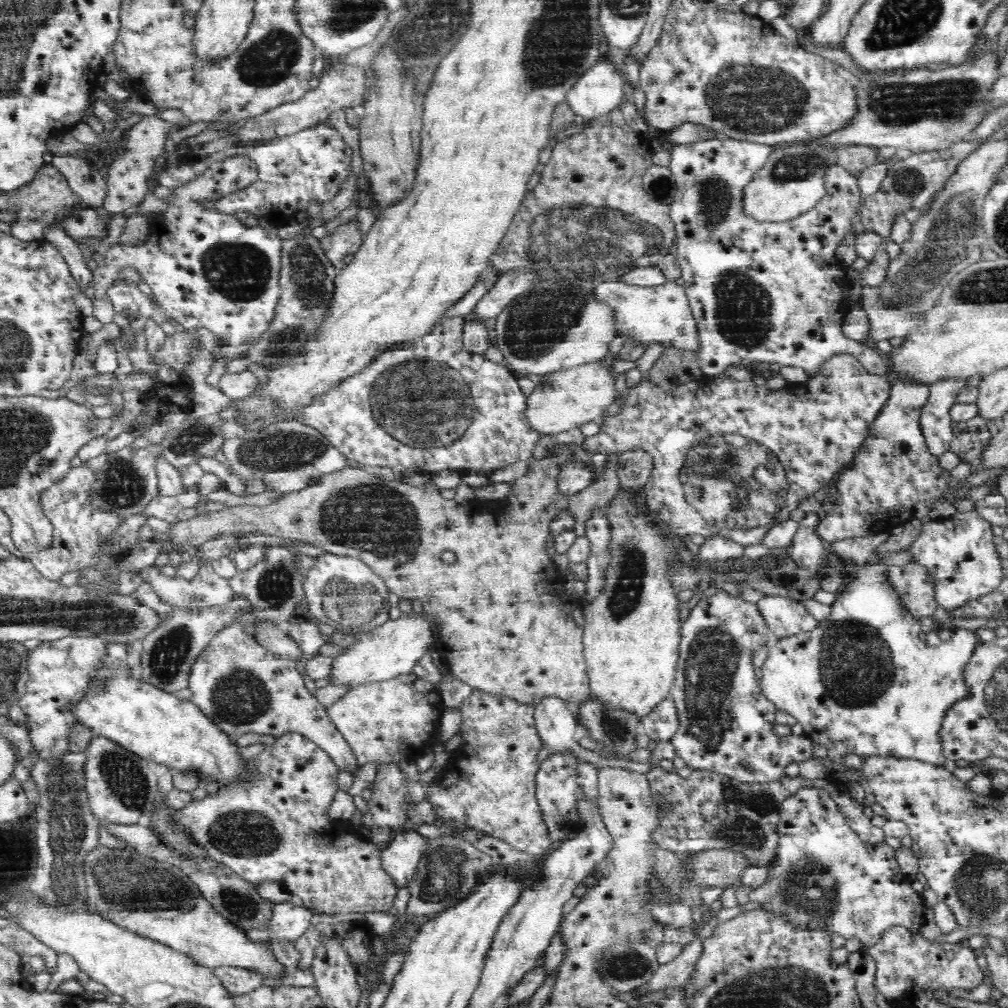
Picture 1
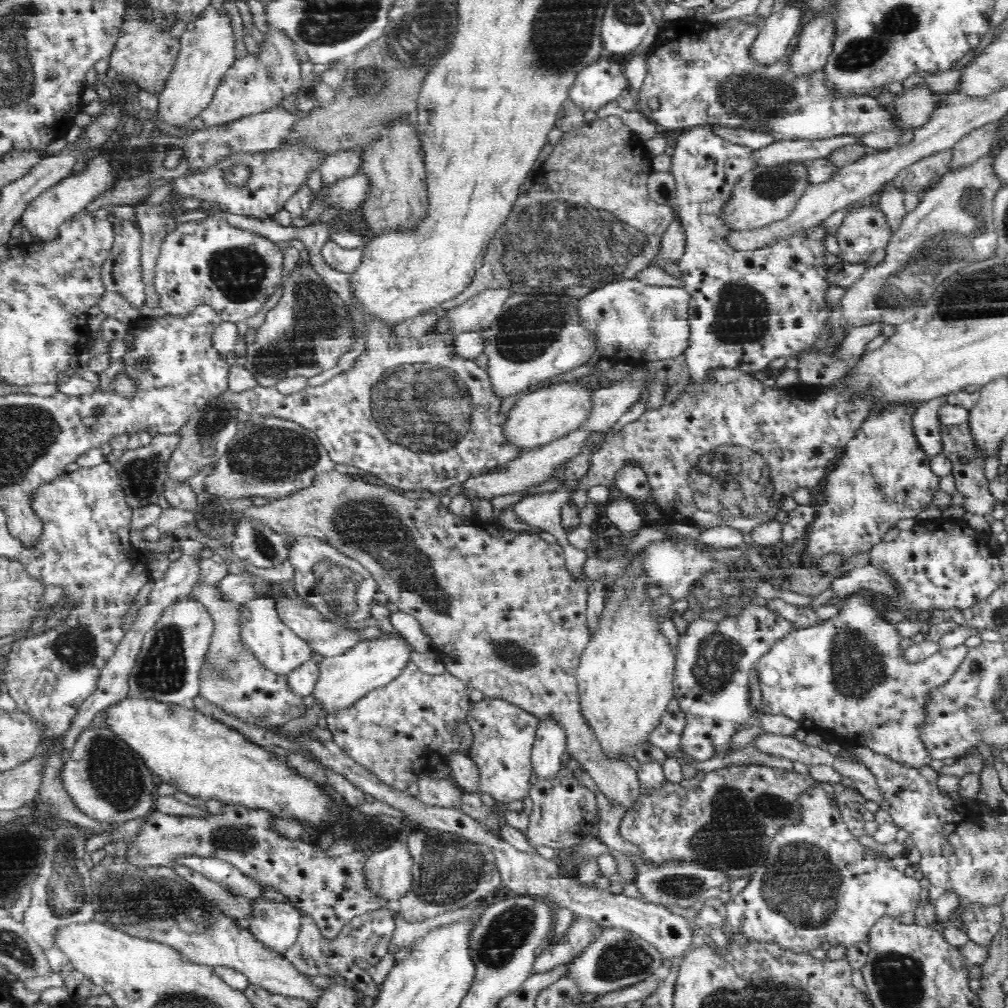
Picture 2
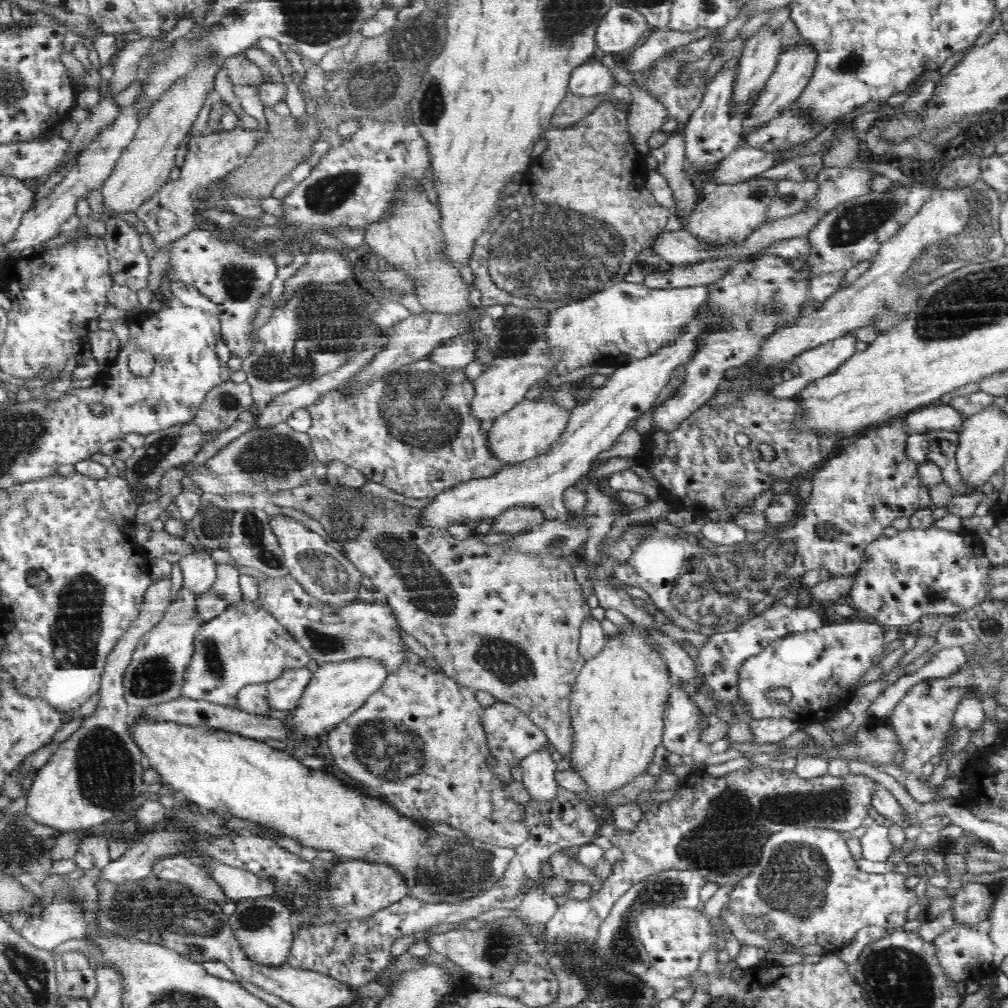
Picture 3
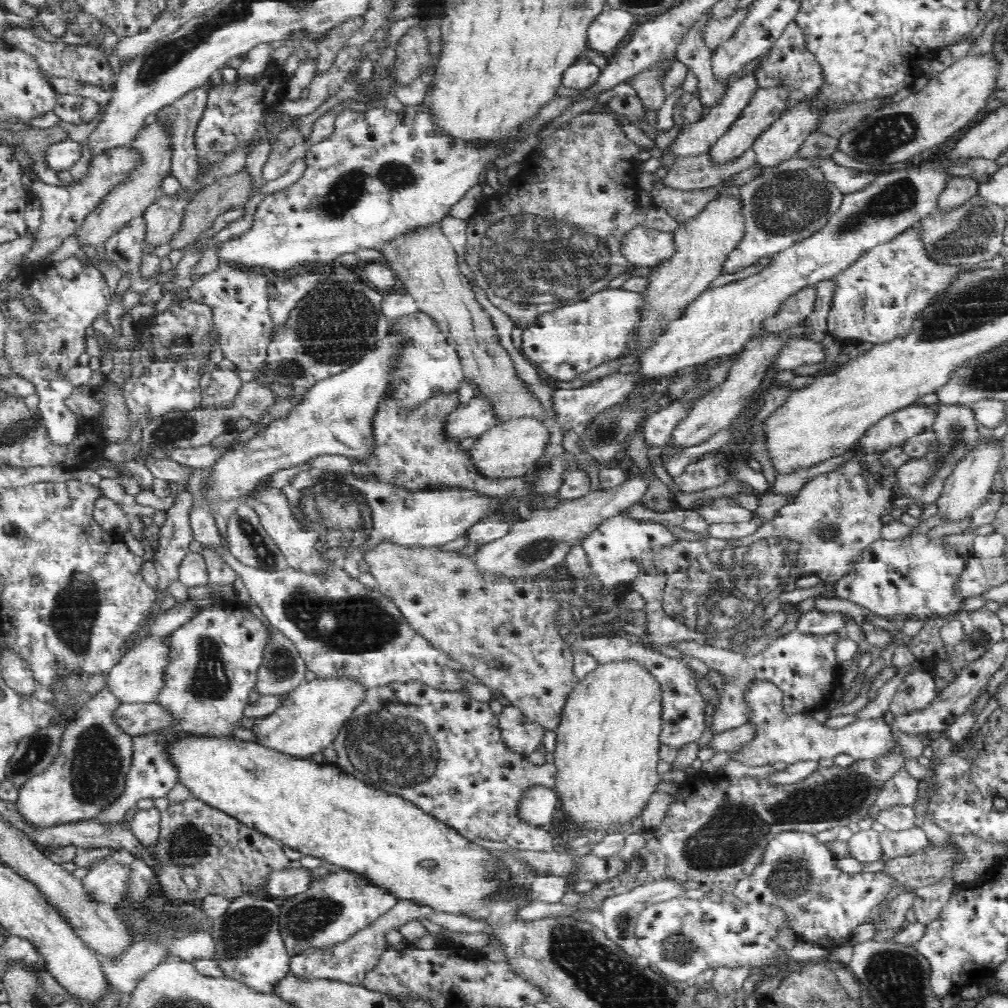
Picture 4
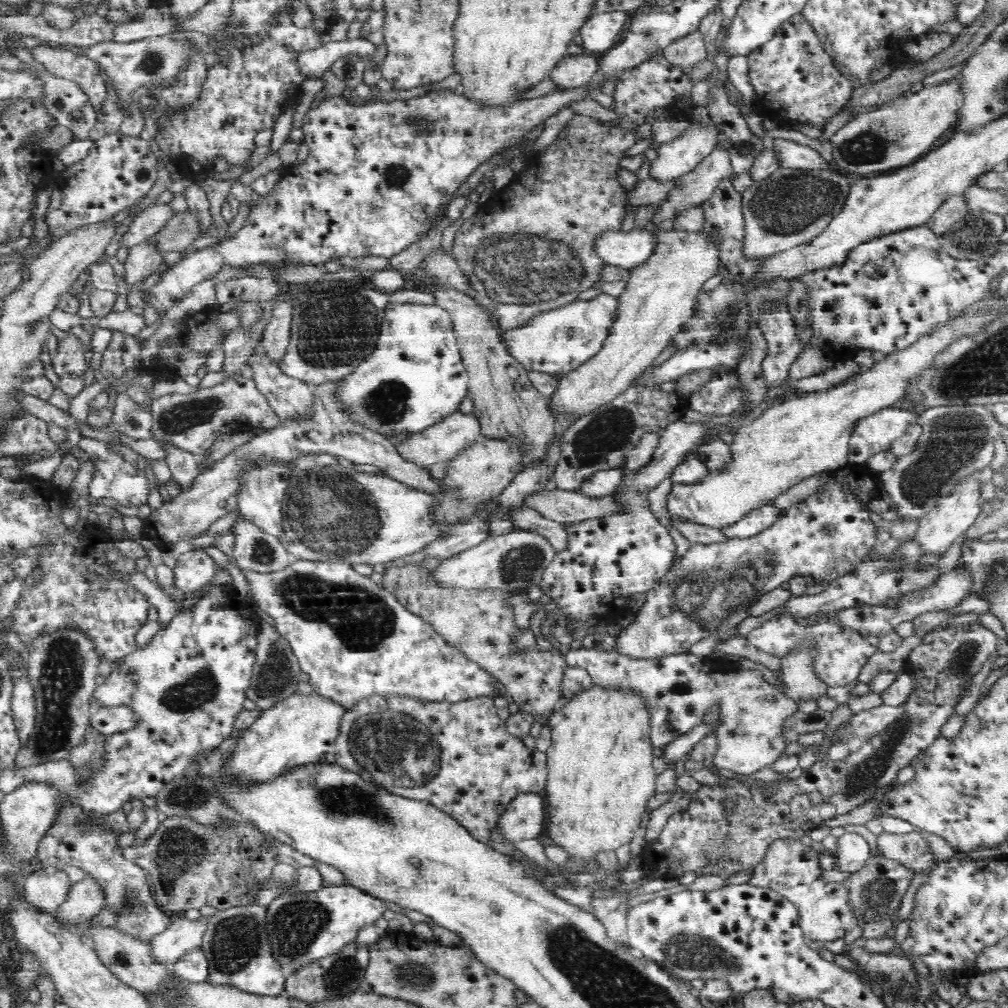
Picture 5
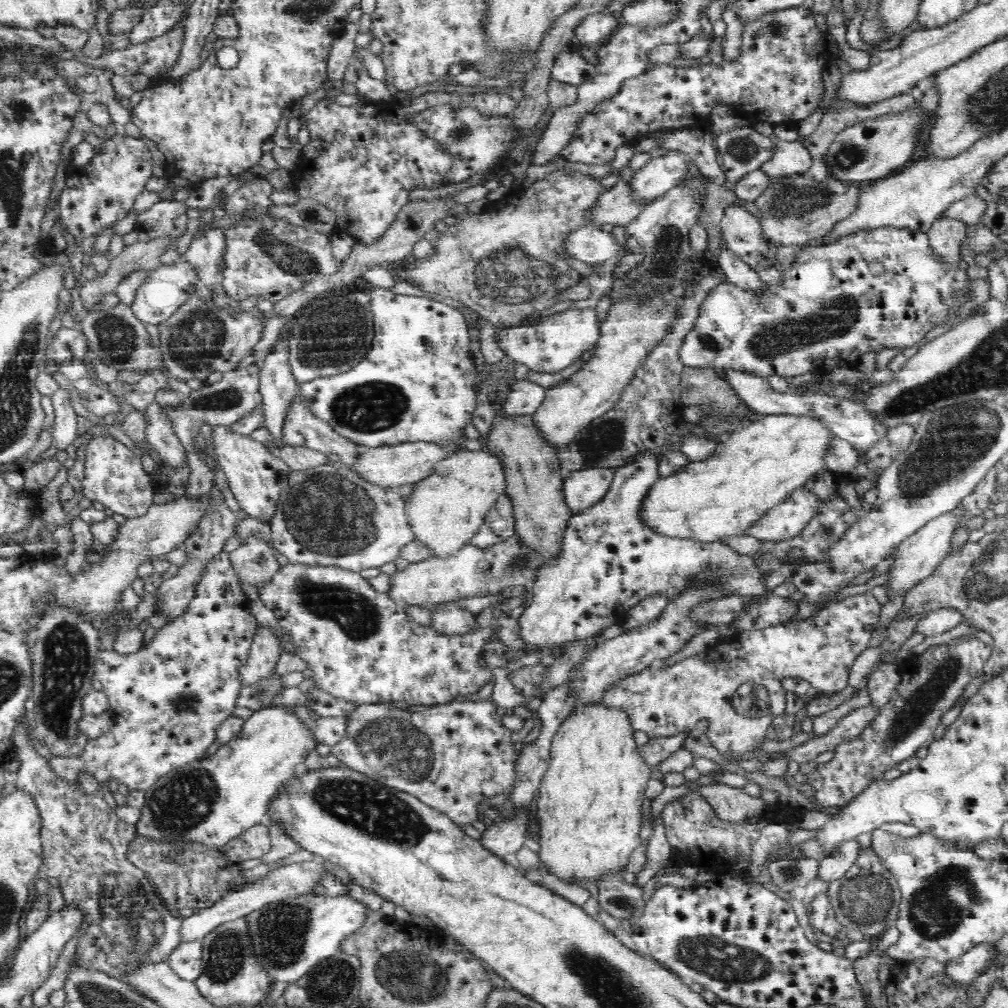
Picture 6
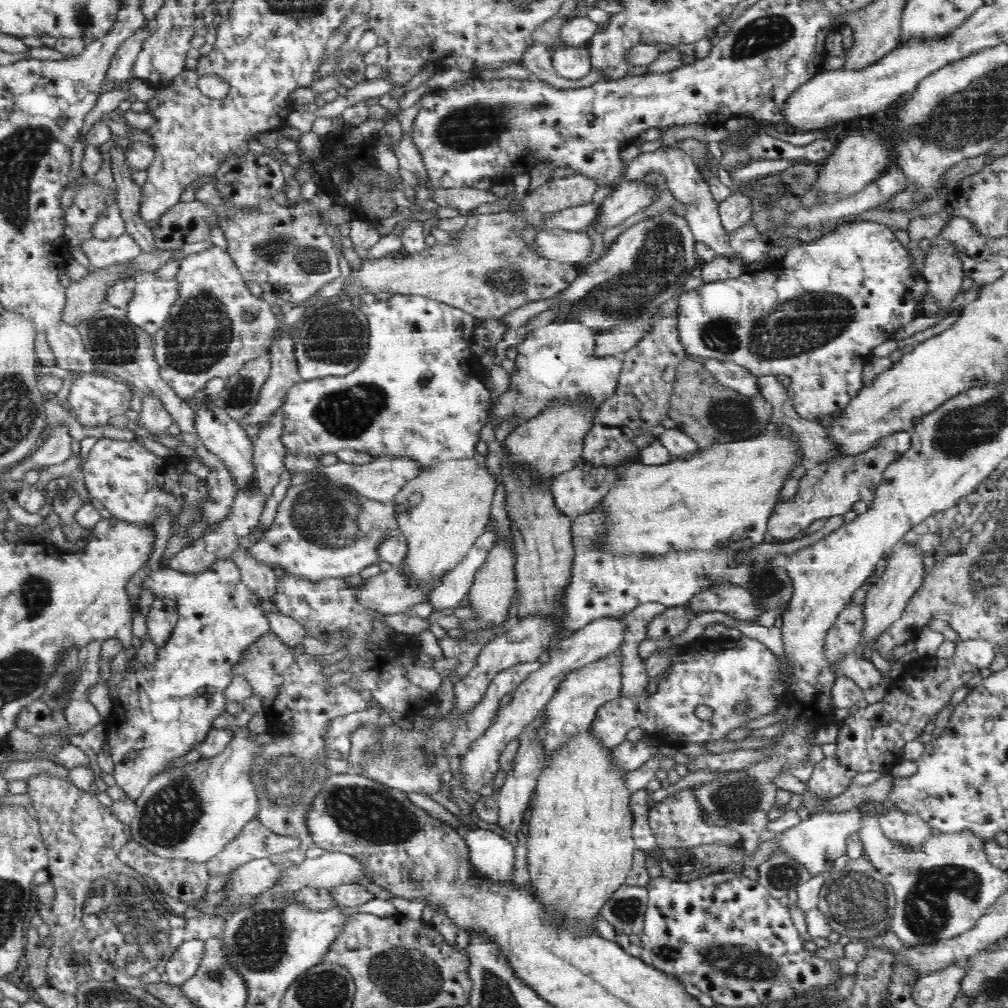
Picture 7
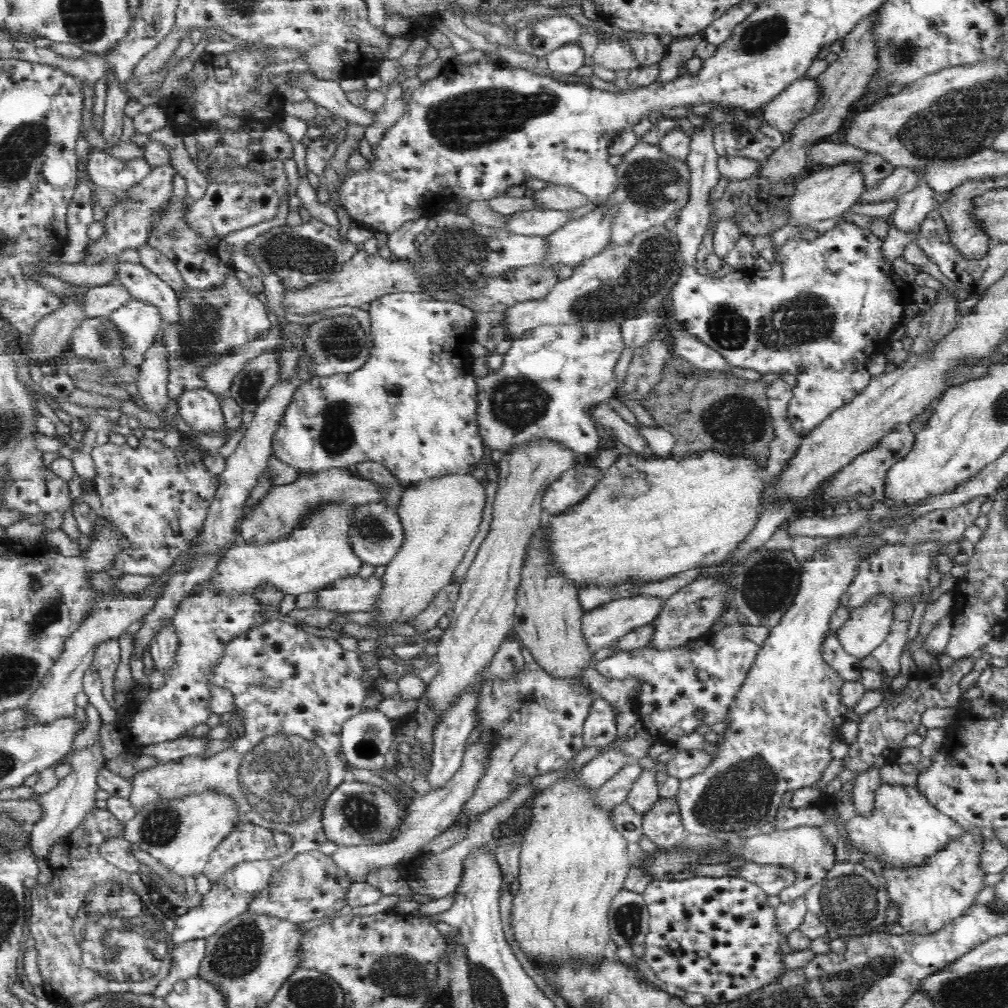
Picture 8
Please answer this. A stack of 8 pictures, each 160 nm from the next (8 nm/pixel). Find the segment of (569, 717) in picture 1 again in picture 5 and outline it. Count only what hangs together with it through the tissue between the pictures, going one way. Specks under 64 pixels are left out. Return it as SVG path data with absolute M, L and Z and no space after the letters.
M527 792L512 800L498 820L498 832L504 839L514 843L536 839L544 830L546 802L544 796Z

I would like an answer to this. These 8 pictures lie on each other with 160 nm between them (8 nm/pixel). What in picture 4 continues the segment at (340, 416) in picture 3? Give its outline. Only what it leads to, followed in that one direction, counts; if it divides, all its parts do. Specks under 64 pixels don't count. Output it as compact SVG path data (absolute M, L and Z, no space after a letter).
M392 383L387 393L378 402L371 420L371 453L358 464L364 464L378 482L400 486L409 492L438 491L444 488L469 488L480 493L498 497L527 497L528 490L522 477L504 478L484 475L472 461L472 453L462 448L462 440L446 433L446 420L462 402L454 389L450 392L432 393L426 400L412 409L400 405L396 398L390 398L398 385Z

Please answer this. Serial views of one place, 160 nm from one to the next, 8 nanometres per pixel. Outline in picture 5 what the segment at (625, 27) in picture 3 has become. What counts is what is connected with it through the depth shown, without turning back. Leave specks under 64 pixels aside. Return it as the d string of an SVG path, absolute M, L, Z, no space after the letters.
M619 10L592 14L580 32L585 53L589 51L606 53L614 48L626 22L628 13Z

